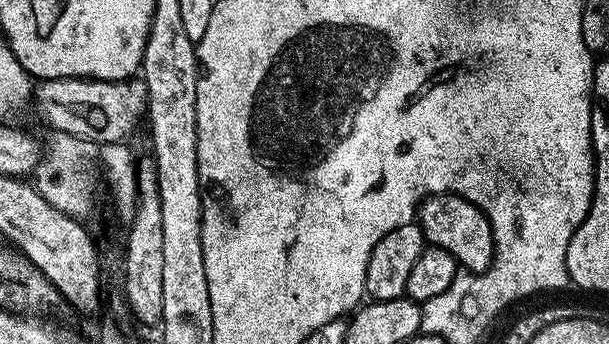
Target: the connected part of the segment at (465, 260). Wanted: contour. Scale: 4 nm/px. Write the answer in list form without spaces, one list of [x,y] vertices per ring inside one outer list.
[[[430,194],[418,207],[418,225],[428,246],[437,246],[456,257],[465,271],[480,276],[491,271],[498,251],[492,235],[492,222],[475,202],[467,202],[459,194]]]

